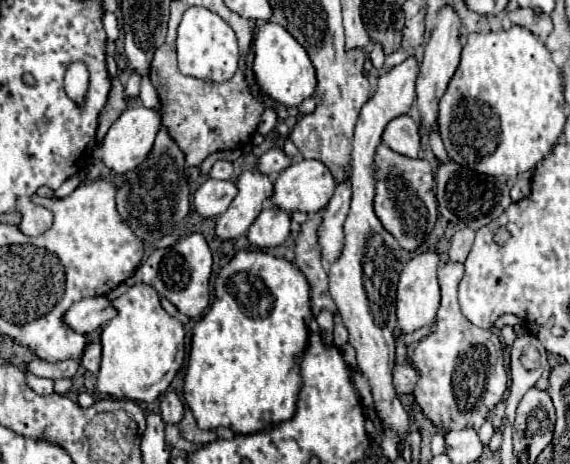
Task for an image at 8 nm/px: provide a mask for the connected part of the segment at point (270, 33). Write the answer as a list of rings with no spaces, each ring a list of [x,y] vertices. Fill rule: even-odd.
[[[267,22],[259,28],[255,38],[255,62],[253,62],[257,84],[263,92],[267,92],[273,100],[285,106],[299,106],[305,98],[315,94],[317,78],[315,68],[311,66],[309,54],[299,42],[279,24]]]

